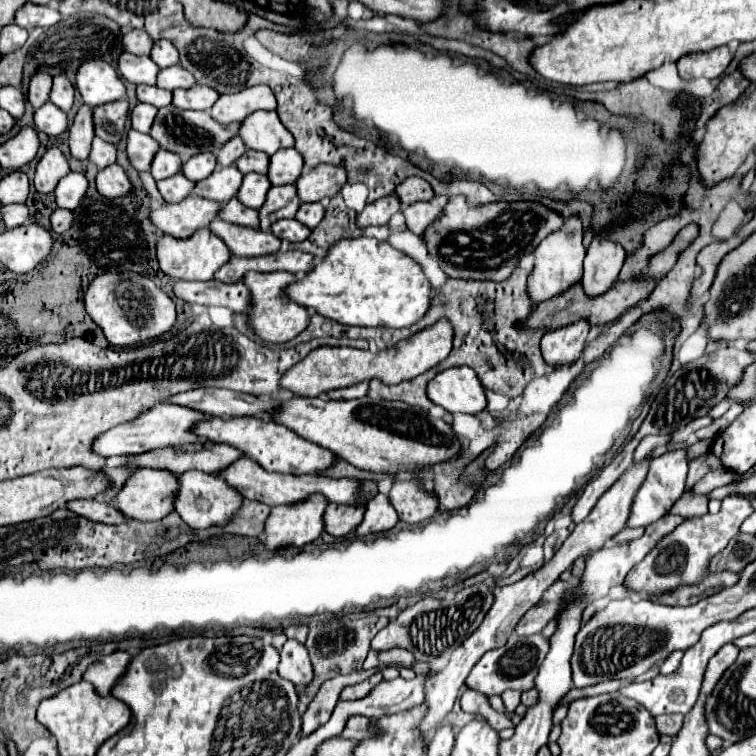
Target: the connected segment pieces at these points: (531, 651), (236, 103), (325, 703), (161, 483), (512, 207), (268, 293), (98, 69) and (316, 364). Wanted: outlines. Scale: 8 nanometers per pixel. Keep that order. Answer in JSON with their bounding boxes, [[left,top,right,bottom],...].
[[466,634,548,696],[210,86,276,124],[302,670,378,736],[112,470,176,522],[424,196,562,282],[242,272,308,344],[76,60,126,106],[280,318,452,396]]

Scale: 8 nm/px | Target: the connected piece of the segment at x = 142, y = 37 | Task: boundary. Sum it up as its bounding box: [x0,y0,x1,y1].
[122,30,152,54]

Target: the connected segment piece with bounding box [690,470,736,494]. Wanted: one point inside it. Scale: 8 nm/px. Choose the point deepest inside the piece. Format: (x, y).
(712, 480)

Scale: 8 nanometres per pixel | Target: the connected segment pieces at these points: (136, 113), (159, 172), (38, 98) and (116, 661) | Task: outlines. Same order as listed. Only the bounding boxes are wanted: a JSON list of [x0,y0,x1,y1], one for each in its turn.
[[130,104,158,134],[150,150,182,180],[28,72,52,108],[84,652,132,696]]

